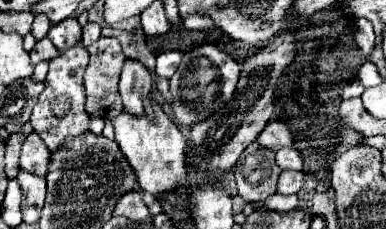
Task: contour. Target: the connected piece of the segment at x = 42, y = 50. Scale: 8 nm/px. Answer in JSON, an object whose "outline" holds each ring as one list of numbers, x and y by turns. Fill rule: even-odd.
{"outline":[[44,38,44,40,36,42,34,50,30,52,30,58,32,58,32,64,36,66,38,62,48,62,50,58,54,58,54,56,58,56,58,54,60,54,60,52,54,48,54,44,52,44,48,38]]}

